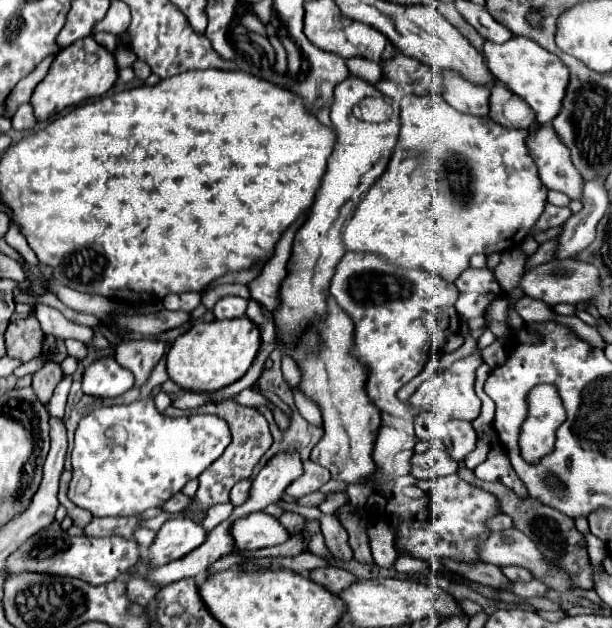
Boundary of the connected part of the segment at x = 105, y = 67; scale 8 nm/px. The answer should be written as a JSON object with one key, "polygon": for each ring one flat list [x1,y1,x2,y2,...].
{"polygon":[[84,37,84,39,78,39,76,43,72,43,70,47,60,49,60,53,56,55,56,59,50,65,48,75,36,85,30,105,34,109,36,119,46,121,54,113,58,113,70,105,78,105,90,97,104,95,114,85,116,77,118,77,118,69,116,69,116,61,114,61,112,53,106,51,102,45,98,45,92,37]]}

